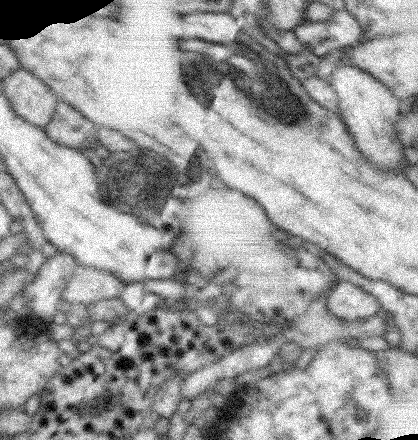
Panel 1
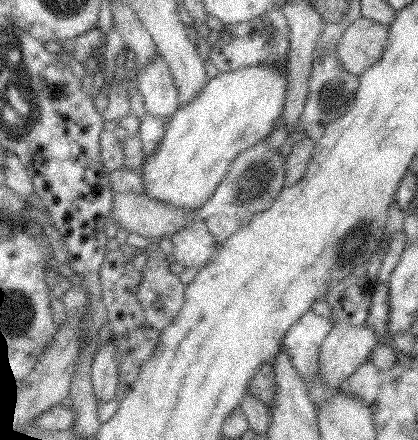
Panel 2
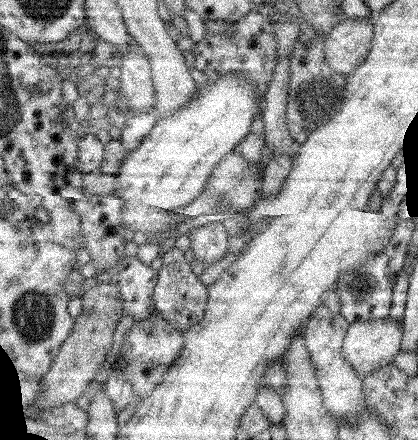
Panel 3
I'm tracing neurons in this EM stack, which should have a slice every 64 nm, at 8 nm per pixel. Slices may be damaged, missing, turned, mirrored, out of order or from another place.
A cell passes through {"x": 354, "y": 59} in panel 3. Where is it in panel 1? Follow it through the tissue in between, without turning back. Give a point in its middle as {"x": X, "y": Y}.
{"x": 30, "y": 95}

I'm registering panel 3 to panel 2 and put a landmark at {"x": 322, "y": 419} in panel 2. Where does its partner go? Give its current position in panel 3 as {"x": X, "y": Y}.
{"x": 340, "y": 419}

